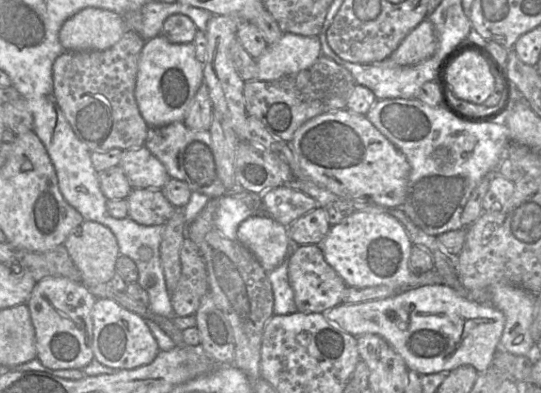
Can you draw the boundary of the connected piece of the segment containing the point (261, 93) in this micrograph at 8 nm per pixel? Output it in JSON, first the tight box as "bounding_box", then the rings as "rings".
{"bounding_box":[243,55,355,142],"rings":[[[321,55],[310,67],[273,81],[252,80],[244,83],[243,95],[247,115],[263,123],[276,139],[290,142],[295,132],[310,119],[346,108],[355,87],[352,74],[334,60]]]}

